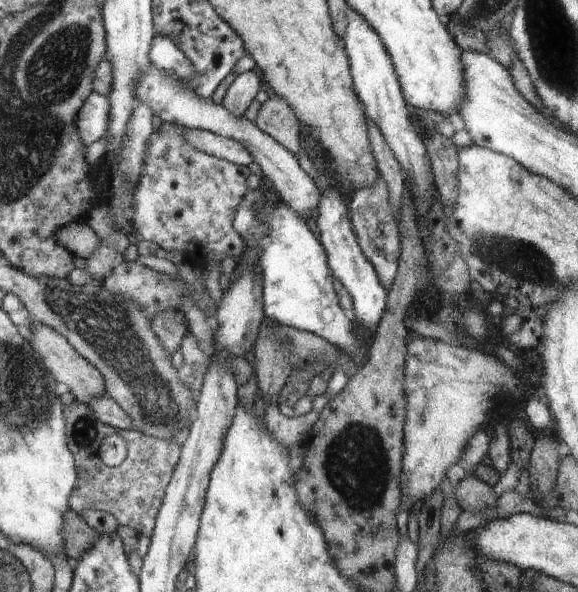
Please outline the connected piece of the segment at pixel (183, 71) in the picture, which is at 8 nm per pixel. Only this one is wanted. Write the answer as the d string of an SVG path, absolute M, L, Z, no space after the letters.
M156 34L153 38L149 59L151 64L161 71L174 70L176 78L182 82L193 77L194 69L178 45L164 35Z

